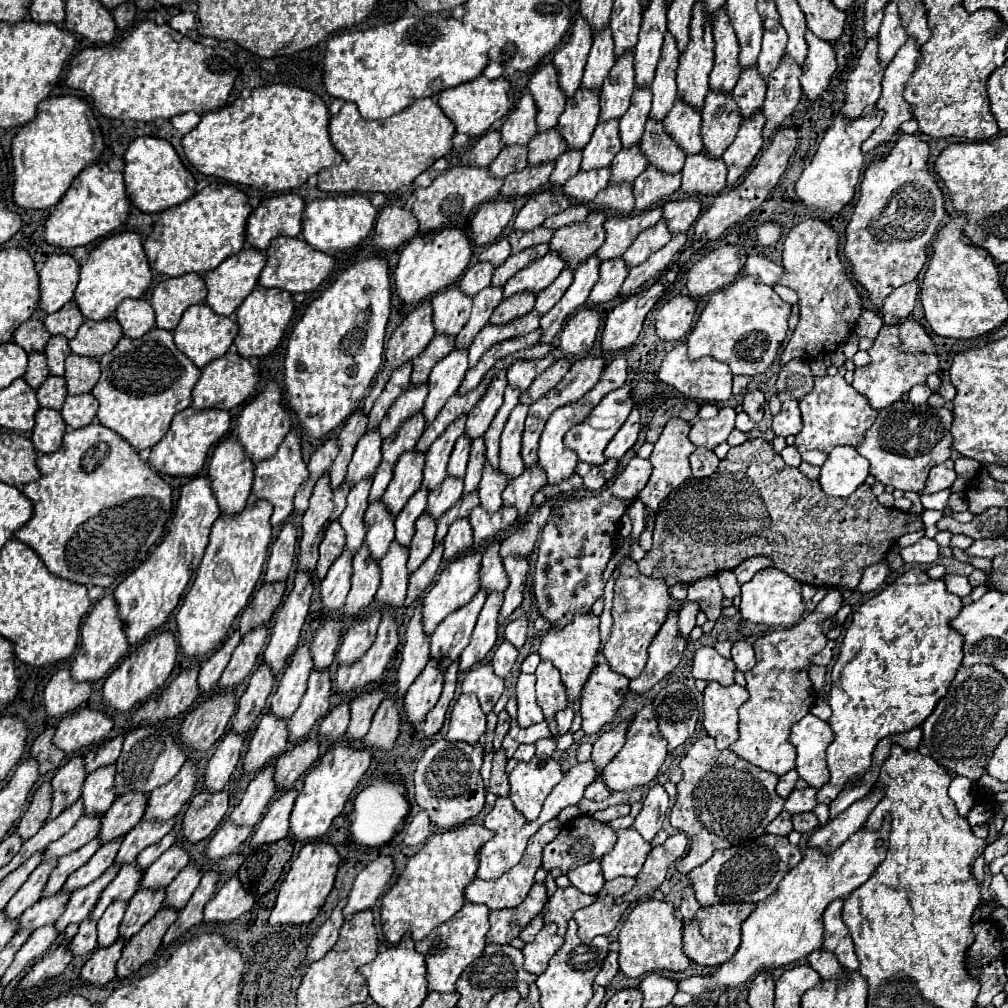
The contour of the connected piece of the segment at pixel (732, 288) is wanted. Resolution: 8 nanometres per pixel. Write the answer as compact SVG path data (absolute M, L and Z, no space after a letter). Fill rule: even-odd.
M745 275L711 295L693 333L687 337L689 357L699 359L711 355L717 361L727 363L733 375L753 377L765 373L773 365L779 347L785 341L789 315L791 305L785 303L771 285L757 283L755 275Z

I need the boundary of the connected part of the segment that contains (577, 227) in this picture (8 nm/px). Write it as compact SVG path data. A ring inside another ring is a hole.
M591 211L585 221L557 229L553 239L549 241L549 249L557 251L559 257L563 257L565 265L573 271L575 267L581 265L581 261L597 253L597 249L603 245L605 241L603 221L605 221L603 213Z

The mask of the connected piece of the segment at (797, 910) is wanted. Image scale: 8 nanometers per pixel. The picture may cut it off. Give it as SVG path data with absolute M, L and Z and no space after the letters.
M887 823L883 825L883 829L879 829L879 833L859 829L831 855L807 849L801 863L791 869L781 881L779 891L773 897L759 901L757 909L743 921L741 945L737 953L729 961L719 965L711 975L695 975L679 981L679 991L689 993L691 997L699 997L717 989L745 987L755 979L757 973L775 971L783 965L805 961L823 945L823 911L827 909L827 905L835 899L849 897L871 877L877 865L885 859L885 843L879 847L877 841L887 841L889 829L891 827Z

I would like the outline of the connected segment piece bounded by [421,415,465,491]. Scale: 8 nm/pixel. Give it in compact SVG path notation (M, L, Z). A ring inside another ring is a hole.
M465 415L459 417L453 425L449 425L447 431L439 437L439 441L435 441L429 447L429 451L425 453L425 477L423 477L423 483L421 483L423 489L433 491L445 481L449 455L453 451L457 437L463 435L463 427L465 427Z

